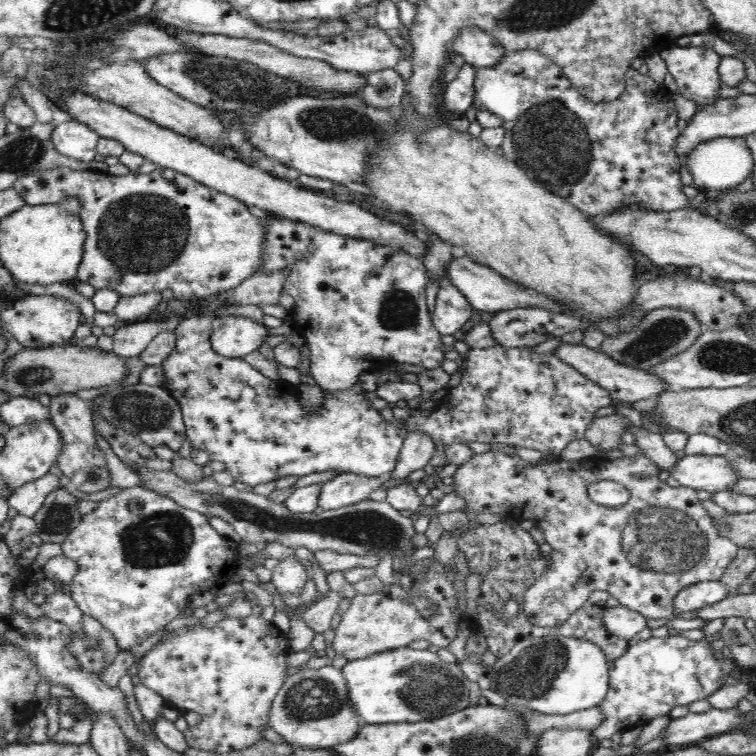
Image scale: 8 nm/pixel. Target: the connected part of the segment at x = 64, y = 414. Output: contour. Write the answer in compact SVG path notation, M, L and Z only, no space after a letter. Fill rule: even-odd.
M75 393L58 394L52 397L49 407L51 421L62 436L62 450L58 456L58 468L64 476L70 478L70 486L86 494L110 488L112 476L107 468L106 454L96 445L93 411L90 407Z

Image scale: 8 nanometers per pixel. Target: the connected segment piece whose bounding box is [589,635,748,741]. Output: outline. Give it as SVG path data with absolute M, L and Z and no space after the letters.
M682 635L632 641L626 654L609 661L609 664L610 690L598 704L604 722L589 731L598 741L612 740L614 734L626 730L629 725L643 726L657 717L668 715L677 706L688 707L692 702L707 699L724 685L739 682L742 673L748 672L736 660L716 660L713 649L704 639L690 641Z

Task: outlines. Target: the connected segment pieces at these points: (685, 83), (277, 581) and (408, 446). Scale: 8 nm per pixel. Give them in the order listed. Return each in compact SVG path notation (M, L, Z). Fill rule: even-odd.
M677 44L662 48L659 52L666 63L668 72L672 74L679 88L678 92L687 100L693 100L698 108L702 108L710 102L716 102L721 76L719 64L721 56L711 48L703 46L682 47Z
M292 552L290 558L280 560L279 565L272 571L271 582L279 594L298 594L309 579L306 574L306 568Z
M408 431L400 450L398 465L388 477L402 480L416 470L424 470L430 464L434 450L432 437L428 437L424 431Z

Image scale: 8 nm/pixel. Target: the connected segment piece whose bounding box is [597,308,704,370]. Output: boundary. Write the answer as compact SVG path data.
M660 308L648 313L642 323L631 332L606 337L597 349L607 354L617 364L648 370L659 362L684 352L703 332L704 328L698 321L698 316L679 308Z

